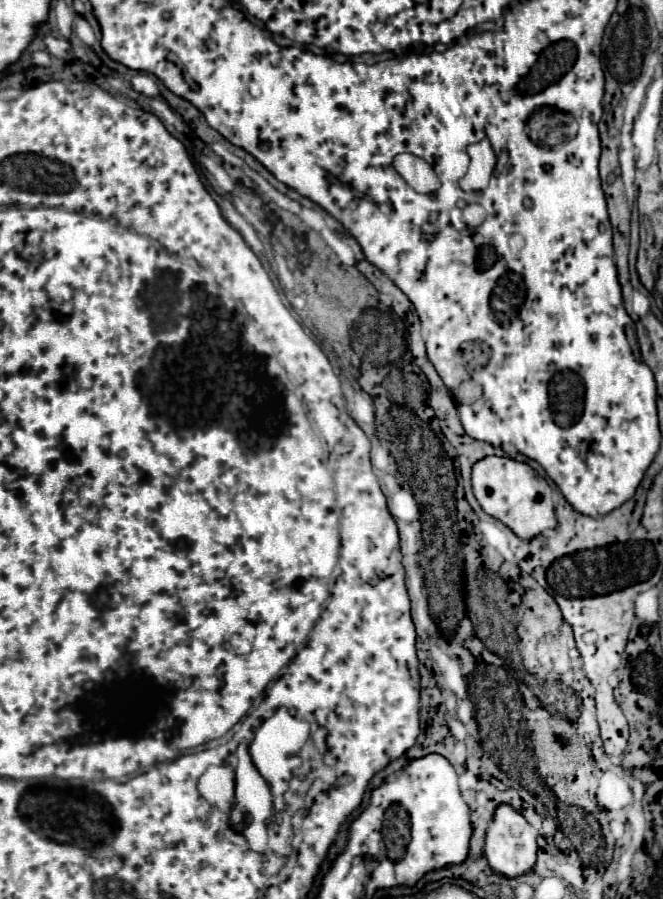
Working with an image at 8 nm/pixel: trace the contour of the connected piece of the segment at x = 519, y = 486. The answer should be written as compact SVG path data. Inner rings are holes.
M483 457L483 461L475 461L473 465L471 483L483 511L505 523L521 539L549 535L555 529L557 519L551 499L551 487L527 463L515 461L511 457Z

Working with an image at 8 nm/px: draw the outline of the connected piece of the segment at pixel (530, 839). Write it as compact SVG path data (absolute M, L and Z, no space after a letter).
M497 805L491 825L485 833L485 857L493 871L505 877L517 877L533 869L537 859L537 833L527 819L511 805Z

